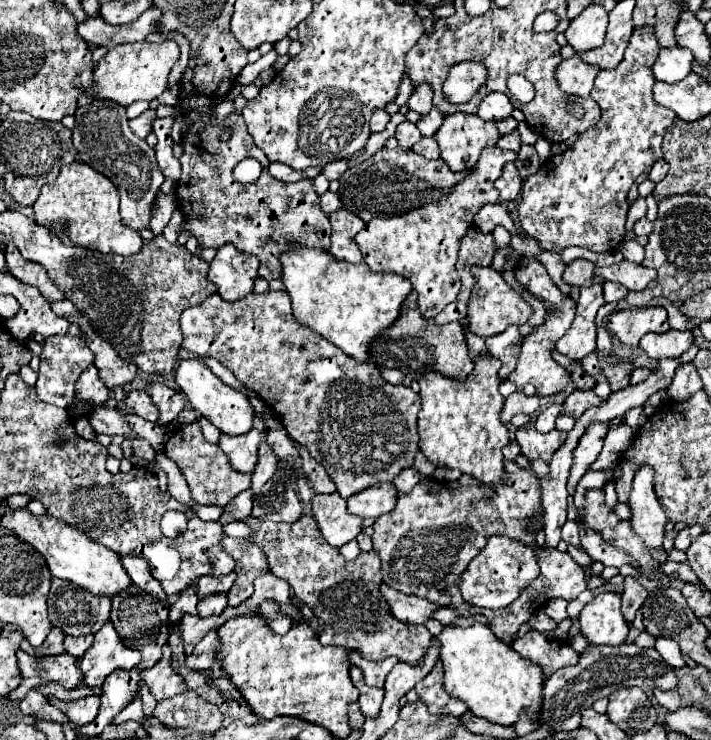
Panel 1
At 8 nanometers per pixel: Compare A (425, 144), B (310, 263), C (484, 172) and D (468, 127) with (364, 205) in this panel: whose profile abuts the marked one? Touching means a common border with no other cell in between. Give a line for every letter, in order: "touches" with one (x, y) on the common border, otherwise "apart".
A: touches (423, 155)
B: apart
C: touches (420, 207)
D: touches (452, 169)

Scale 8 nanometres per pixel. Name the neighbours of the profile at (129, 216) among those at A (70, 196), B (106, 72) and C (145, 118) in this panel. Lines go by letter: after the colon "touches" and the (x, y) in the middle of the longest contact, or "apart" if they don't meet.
A: touches (116, 190)
B: touches (111, 101)
C: touches (133, 131)

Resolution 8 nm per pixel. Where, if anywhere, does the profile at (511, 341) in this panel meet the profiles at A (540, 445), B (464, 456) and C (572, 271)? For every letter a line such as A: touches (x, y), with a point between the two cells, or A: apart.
A: apart
B: touches (500, 364)
C: apart

